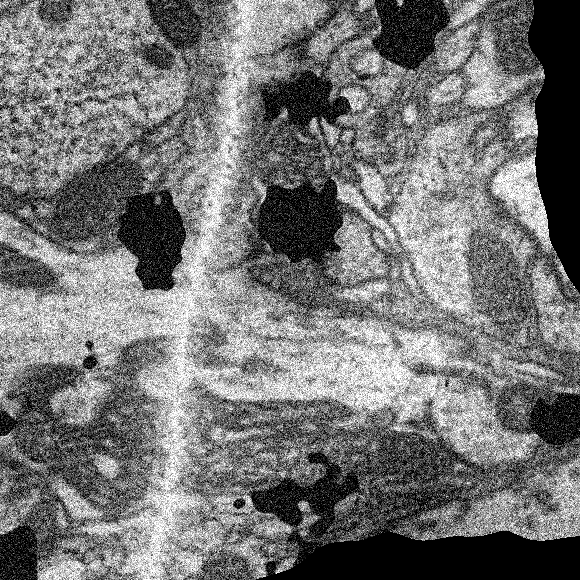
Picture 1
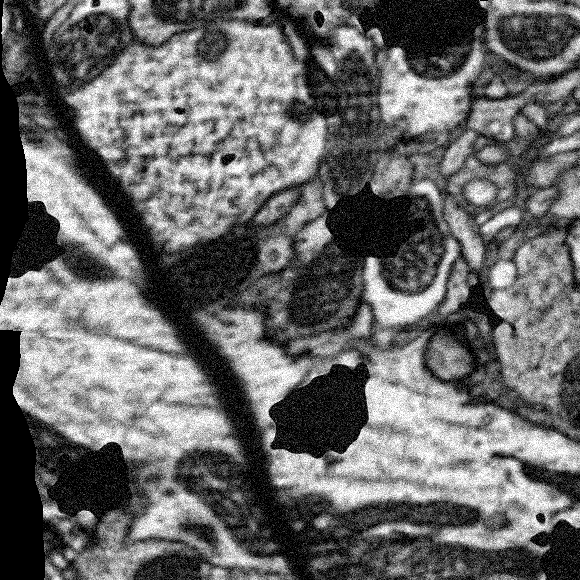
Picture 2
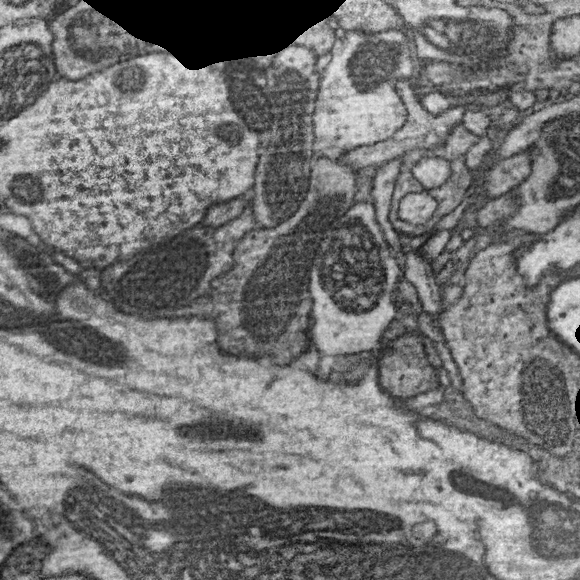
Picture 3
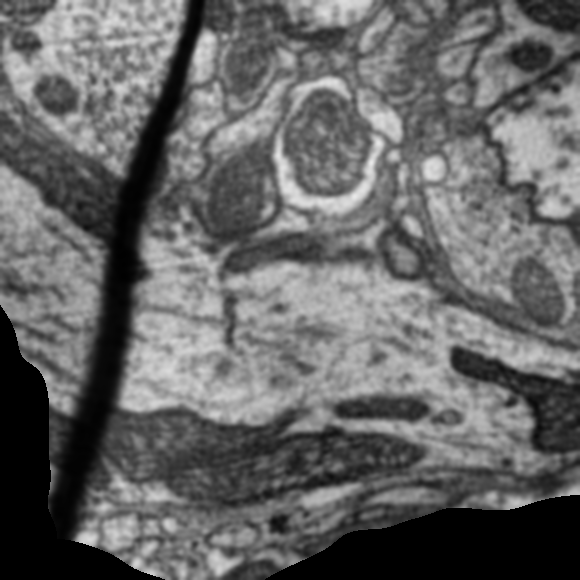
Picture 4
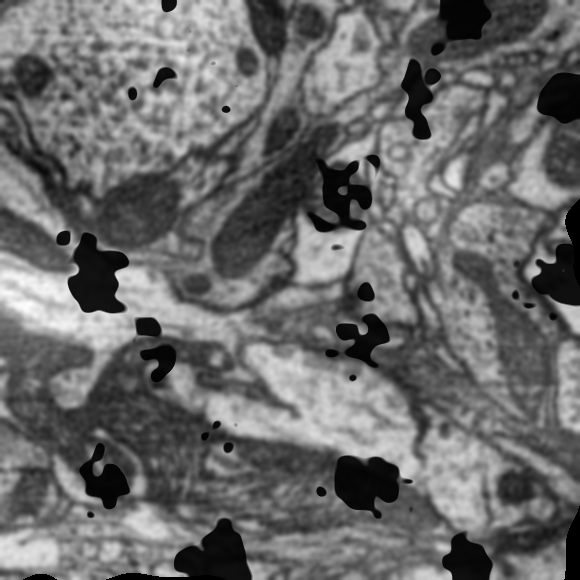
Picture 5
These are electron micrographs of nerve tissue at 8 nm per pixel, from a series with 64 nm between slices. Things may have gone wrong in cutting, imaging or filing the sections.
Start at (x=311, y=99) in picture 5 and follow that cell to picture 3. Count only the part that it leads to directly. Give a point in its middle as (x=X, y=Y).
(x=357, y=107)

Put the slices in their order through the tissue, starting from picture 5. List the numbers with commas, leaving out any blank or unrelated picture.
5, 1, 3, 2, 4

